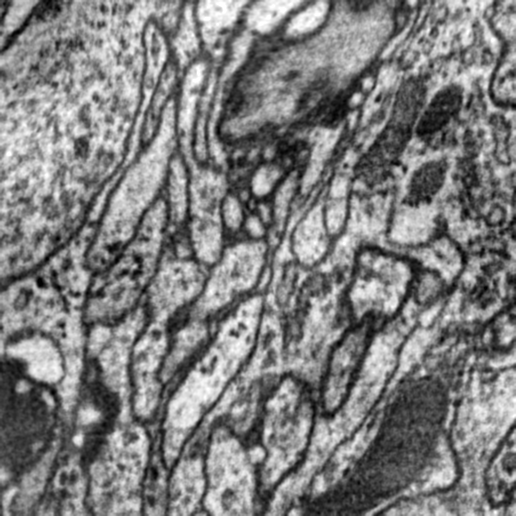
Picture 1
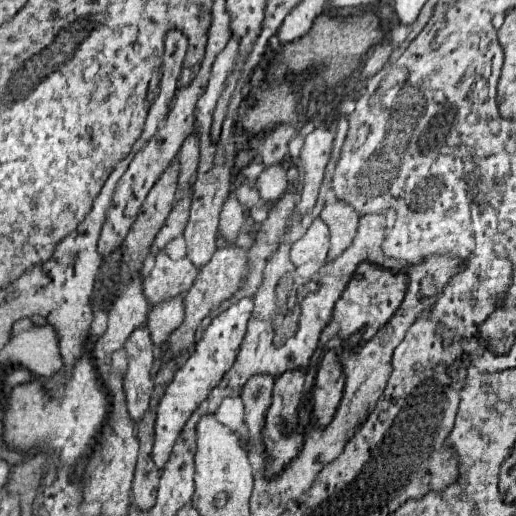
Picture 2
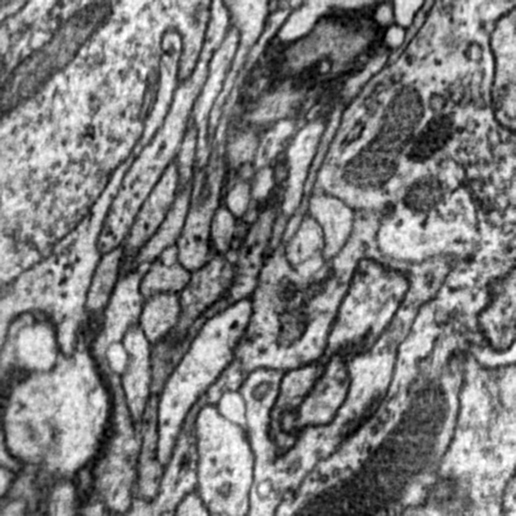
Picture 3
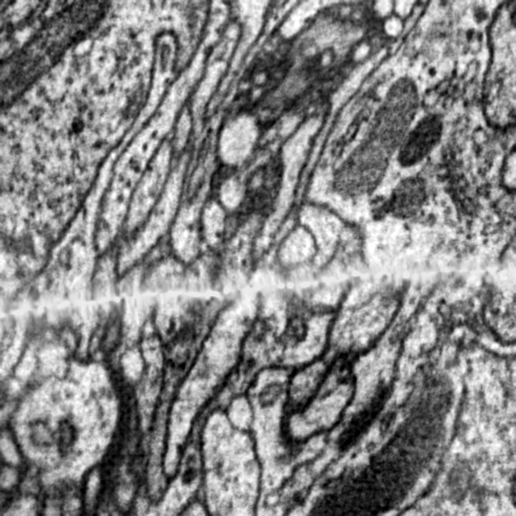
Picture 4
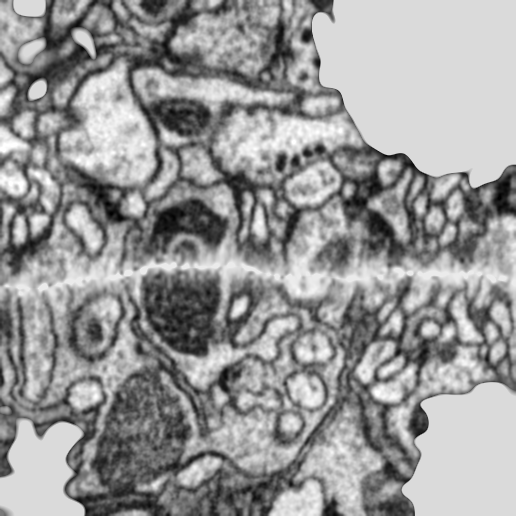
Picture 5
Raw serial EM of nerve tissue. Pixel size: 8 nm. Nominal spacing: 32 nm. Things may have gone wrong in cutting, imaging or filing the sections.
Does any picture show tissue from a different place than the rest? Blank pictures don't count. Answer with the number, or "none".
5

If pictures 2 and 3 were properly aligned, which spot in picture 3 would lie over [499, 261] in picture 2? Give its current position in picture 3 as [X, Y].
[504, 255]

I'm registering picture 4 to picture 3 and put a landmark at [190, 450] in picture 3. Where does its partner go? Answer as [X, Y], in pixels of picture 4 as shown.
[196, 462]

